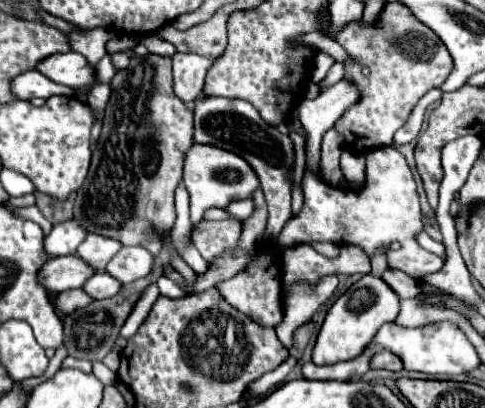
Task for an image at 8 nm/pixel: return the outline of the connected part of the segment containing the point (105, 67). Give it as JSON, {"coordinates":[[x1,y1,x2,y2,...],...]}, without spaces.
{"coordinates":[[104,55,96,67,98,67,98,81,102,81,102,83,108,83,108,81,114,77,114,71,116,71,116,67,112,65,112,59,110,59,110,55]]}

